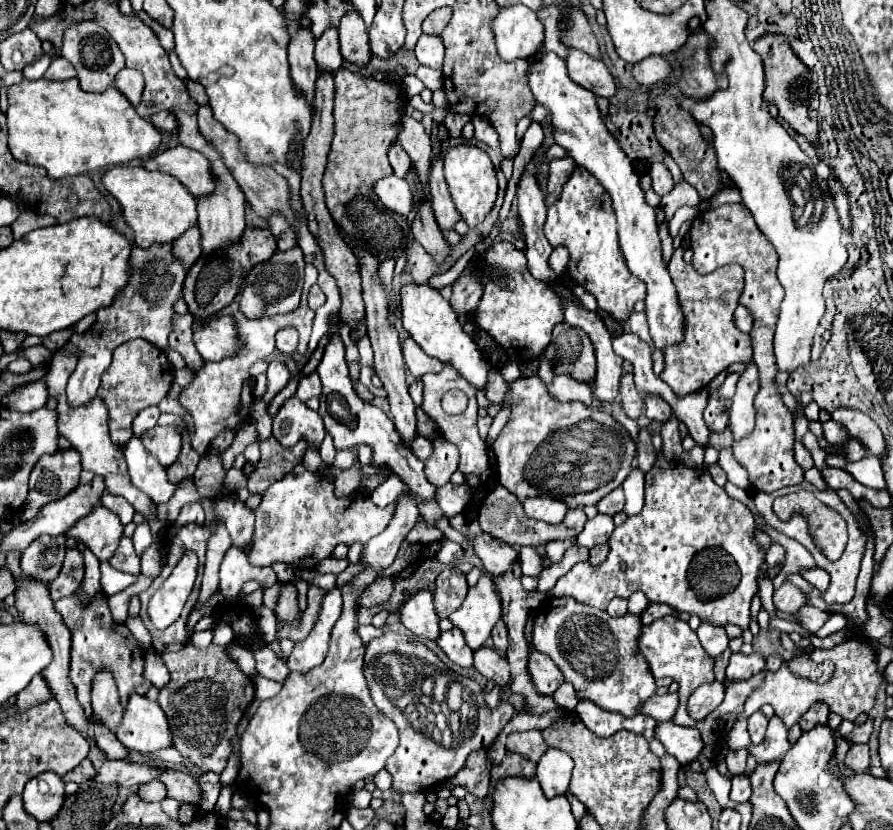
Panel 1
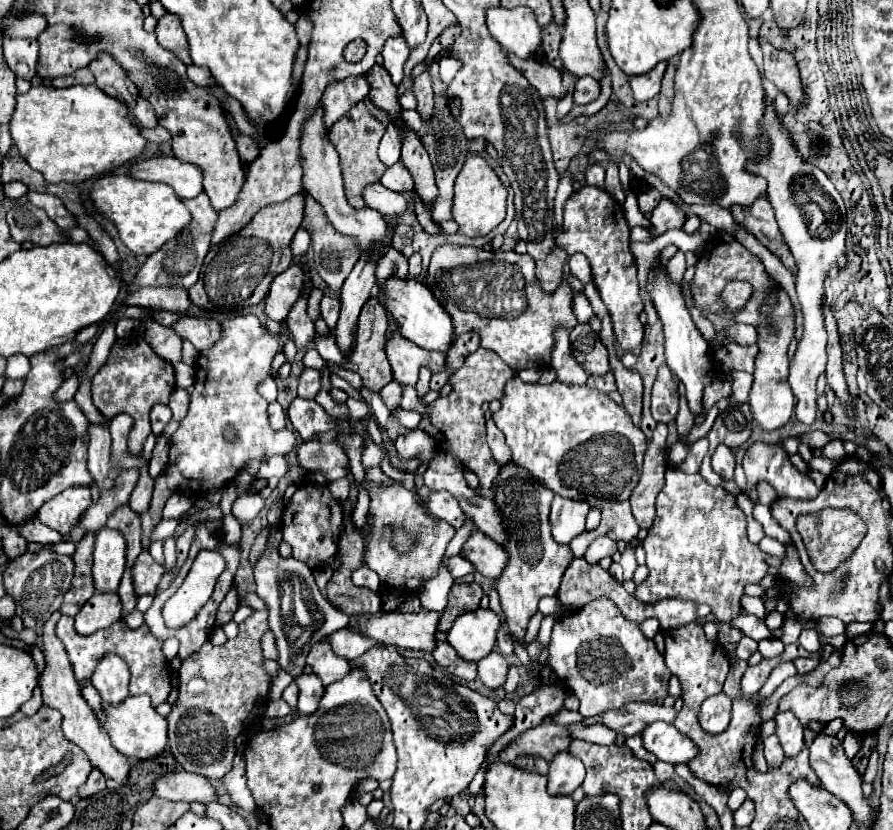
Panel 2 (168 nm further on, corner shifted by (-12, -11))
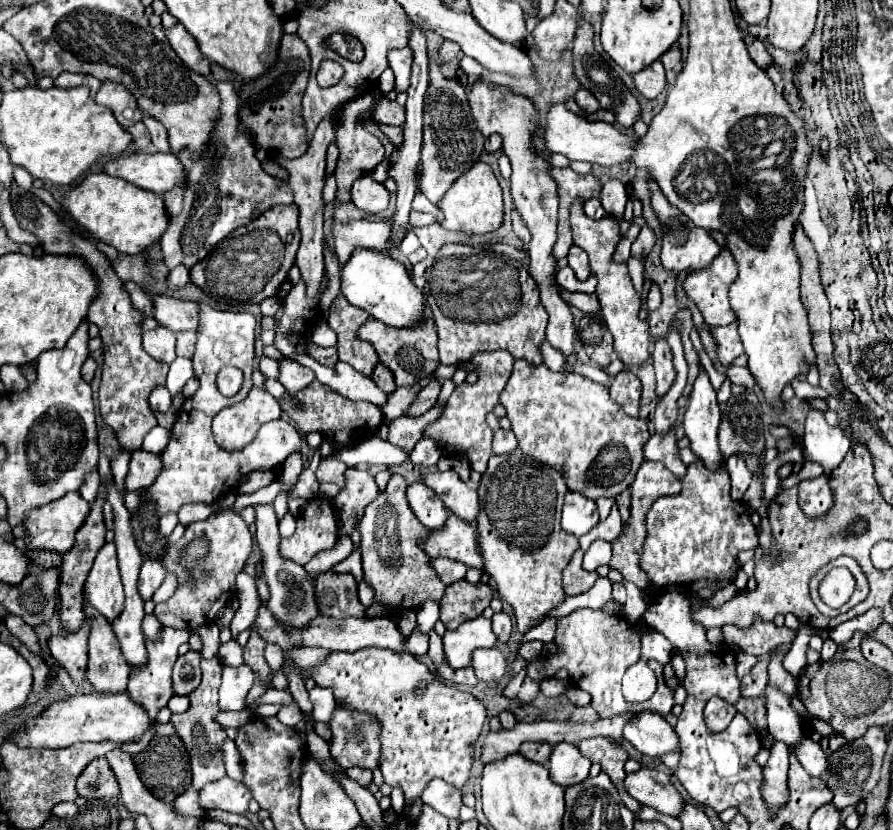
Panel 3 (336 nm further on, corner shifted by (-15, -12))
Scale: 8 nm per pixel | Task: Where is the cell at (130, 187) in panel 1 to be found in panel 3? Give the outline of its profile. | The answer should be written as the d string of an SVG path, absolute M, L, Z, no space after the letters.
M105 172L87 174L79 186L71 188L63 196L61 210L69 214L71 222L75 224L73 230L81 228L93 238L113 246L117 252L131 256L147 250L153 242L157 242L169 222L163 198L159 194L141 190L139 186L121 178L111 178Z

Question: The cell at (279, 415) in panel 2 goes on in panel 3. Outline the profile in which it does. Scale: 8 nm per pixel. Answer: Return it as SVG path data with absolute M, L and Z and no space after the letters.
M253 386L243 402L223 408L213 418L215 442L225 450L241 450L255 438L265 422L279 416L279 402L267 390Z

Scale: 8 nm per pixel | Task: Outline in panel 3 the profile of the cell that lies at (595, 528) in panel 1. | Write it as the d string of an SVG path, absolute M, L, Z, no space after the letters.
M595 540L589 550L585 552L583 558L583 568L585 570L597 570L603 564L609 564L611 560L611 544L605 540Z

